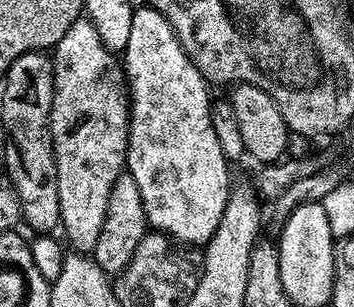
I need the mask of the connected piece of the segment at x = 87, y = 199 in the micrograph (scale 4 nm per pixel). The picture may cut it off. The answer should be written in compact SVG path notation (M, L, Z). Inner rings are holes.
M87 19L75 21L62 35L51 54L54 71L54 99L50 111L52 146L56 156L60 225L72 243L71 248L85 255L91 254L107 217L111 189L125 172L128 160L128 123L130 120L130 90L124 66L117 54L102 43L98 31Z

